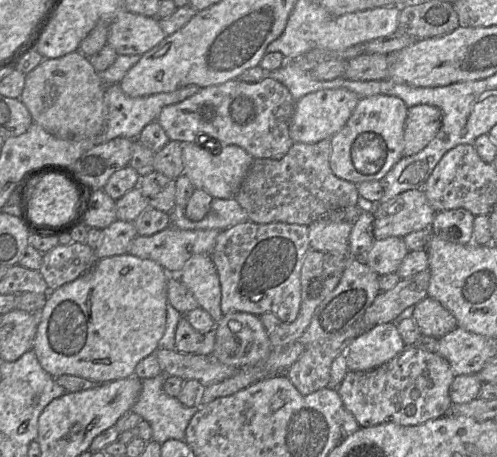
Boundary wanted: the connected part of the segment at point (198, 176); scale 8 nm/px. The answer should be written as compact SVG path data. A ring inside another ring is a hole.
M182 142L182 160L185 174L196 189L201 189L213 198L235 198L254 158L245 149L233 144Z

